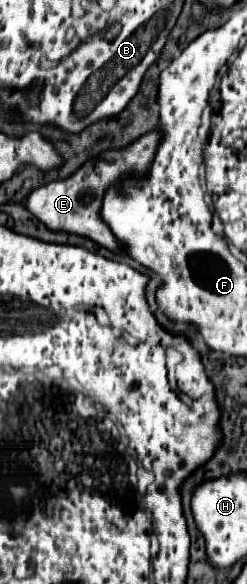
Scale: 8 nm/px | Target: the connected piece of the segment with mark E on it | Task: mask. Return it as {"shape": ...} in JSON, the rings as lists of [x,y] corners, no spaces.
{"shape":[[[152,132],[152,134],[140,136],[138,140],[134,140],[132,144],[128,144],[122,150],[102,152],[100,156],[96,156],[96,158],[88,160],[84,166],[80,166],[70,178],[50,182],[50,184],[40,186],[34,192],[30,192],[30,196],[26,198],[26,210],[30,214],[34,214],[40,222],[44,222],[54,232],[70,232],[70,234],[86,236],[108,250],[120,252],[118,240],[114,238],[110,228],[100,218],[102,196],[104,196],[106,188],[110,184],[114,184],[118,178],[122,178],[126,172],[132,172],[132,170],[140,172],[140,174],[146,172],[154,158],[158,140],[160,140],[160,134]]]}

